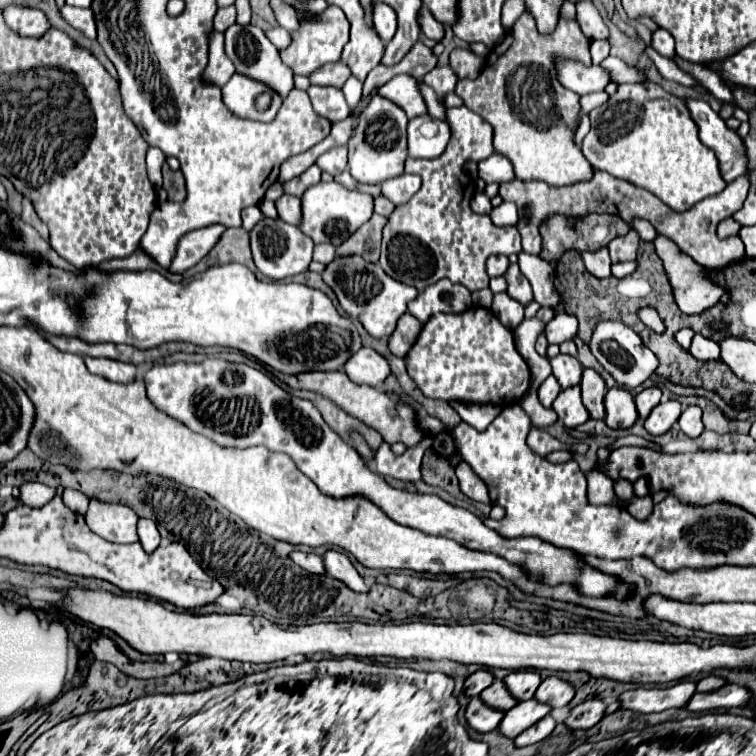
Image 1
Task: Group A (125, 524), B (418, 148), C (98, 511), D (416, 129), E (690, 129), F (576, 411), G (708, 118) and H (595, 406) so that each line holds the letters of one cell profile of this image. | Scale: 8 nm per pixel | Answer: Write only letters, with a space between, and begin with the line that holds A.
A C
B D
E
F
G
H

